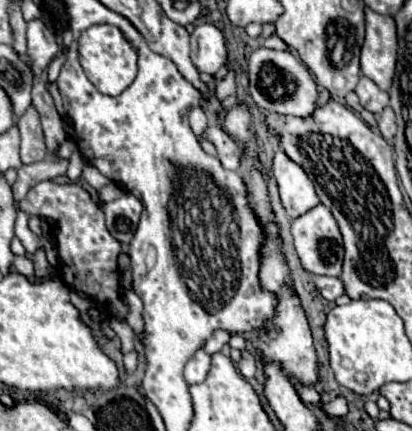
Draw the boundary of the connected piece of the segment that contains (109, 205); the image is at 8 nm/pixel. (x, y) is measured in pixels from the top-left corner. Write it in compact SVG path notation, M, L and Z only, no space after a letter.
M124 192L120 198L102 204L102 210L106 214L106 228L108 232L120 242L120 244L130 244L138 218L142 212L142 204L136 196L130 192Z

